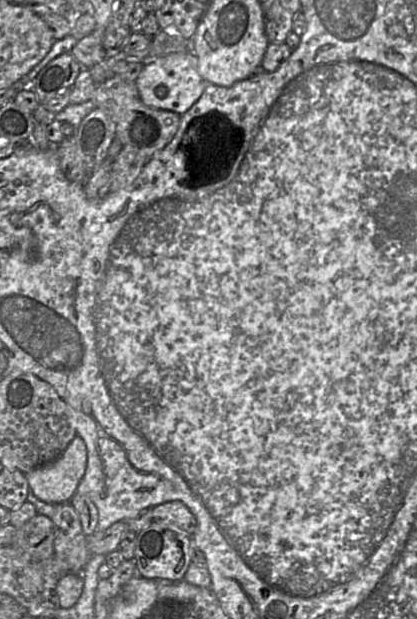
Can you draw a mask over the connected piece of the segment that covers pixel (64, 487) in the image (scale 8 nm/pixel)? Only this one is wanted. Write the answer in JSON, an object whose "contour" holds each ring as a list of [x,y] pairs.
{"contour":[[[76,435],[62,454],[50,463],[25,474],[33,494],[49,504],[70,503],[85,474],[87,449]]]}

